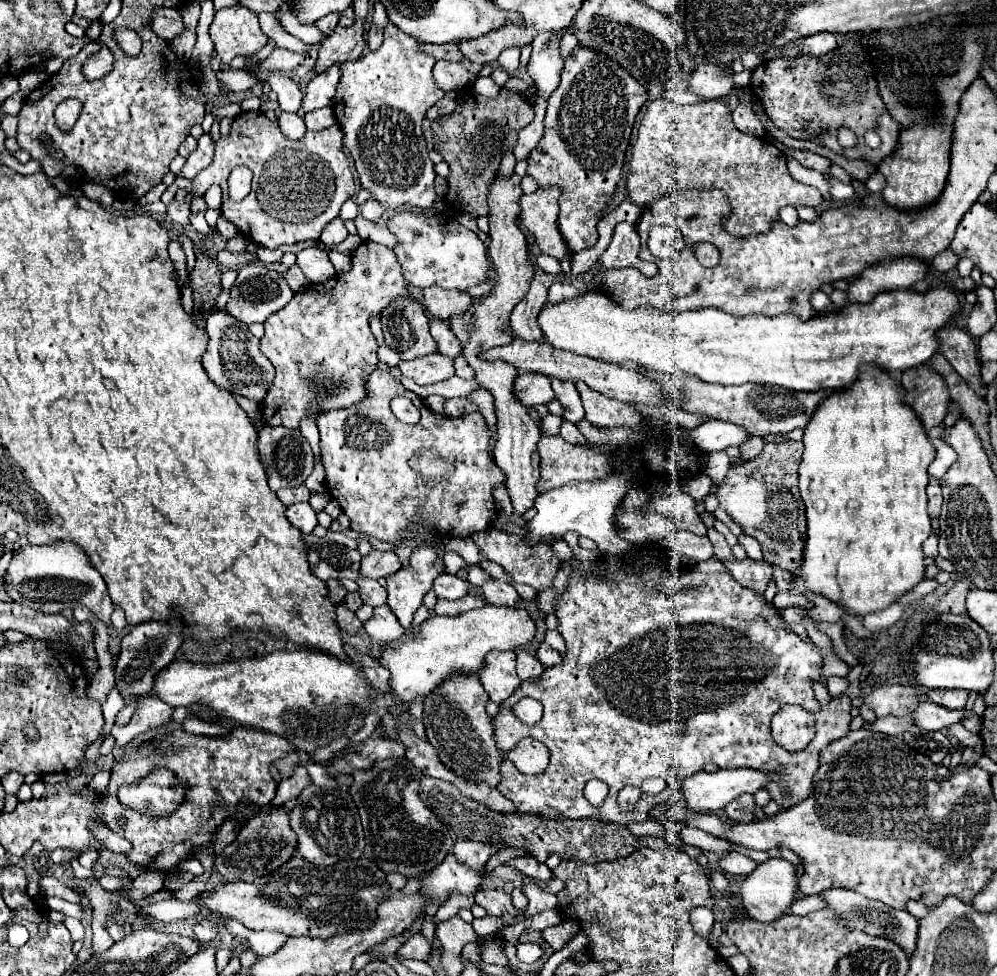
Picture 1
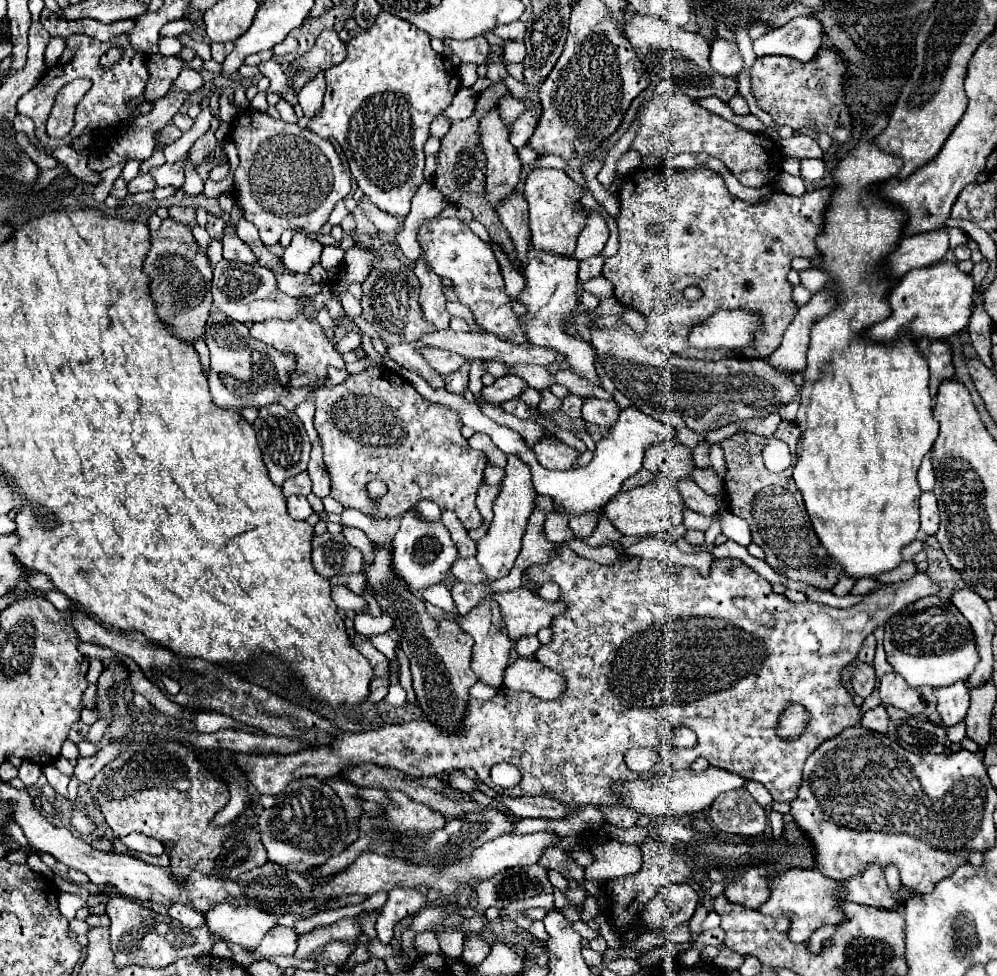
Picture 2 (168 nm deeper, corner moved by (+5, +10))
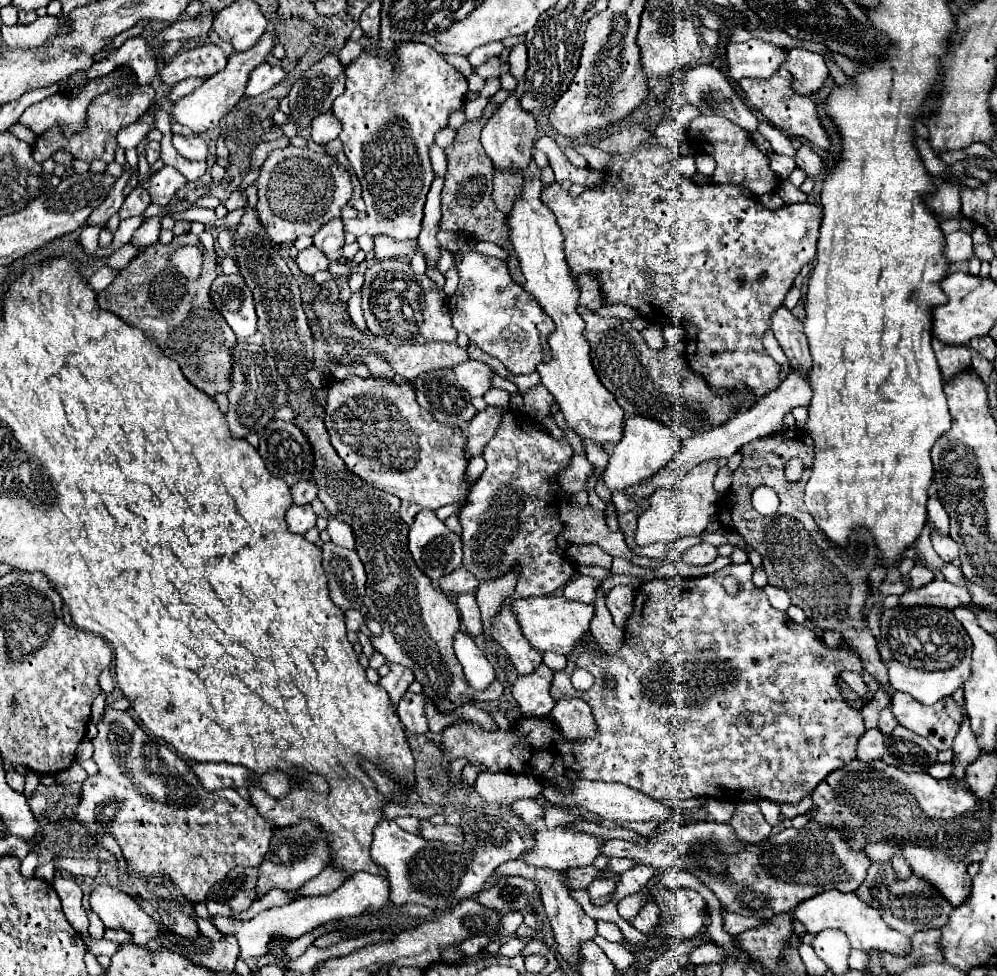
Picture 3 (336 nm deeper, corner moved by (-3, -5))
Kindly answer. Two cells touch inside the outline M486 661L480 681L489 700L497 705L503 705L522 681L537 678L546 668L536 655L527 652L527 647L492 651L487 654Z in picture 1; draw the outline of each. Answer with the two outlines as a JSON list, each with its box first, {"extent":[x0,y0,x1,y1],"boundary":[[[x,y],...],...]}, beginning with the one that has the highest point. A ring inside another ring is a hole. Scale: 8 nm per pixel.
[{"extent":[514,647,545,681],"boundary":[[[519,647],[514,649],[516,654],[516,669],[519,678],[522,681],[537,678],[545,670],[545,666],[539,662],[536,655],[527,652],[527,647]]]},{"extent":[481,651,522,705],"boundary":[[[492,651],[486,661],[481,684],[490,701],[503,705],[522,682],[517,674],[515,651]]]}]

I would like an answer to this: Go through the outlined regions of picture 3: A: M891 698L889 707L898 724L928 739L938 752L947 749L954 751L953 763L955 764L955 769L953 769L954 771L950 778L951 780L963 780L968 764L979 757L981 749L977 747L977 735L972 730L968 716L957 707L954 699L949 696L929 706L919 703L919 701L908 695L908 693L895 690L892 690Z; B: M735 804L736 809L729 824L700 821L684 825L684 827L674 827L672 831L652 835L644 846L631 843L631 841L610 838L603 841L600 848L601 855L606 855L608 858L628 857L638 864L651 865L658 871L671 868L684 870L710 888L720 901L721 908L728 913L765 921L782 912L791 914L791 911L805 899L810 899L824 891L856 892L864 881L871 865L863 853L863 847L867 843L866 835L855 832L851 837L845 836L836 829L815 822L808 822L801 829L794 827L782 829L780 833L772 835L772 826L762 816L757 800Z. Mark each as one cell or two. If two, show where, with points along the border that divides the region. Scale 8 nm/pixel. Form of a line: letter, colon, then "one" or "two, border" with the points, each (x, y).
A: two, border (965, 716), (961, 719), (957, 732), (952, 739), (951, 748)
B: two, border (729, 824), (735, 836), (748, 843), (759, 842), (771, 833)

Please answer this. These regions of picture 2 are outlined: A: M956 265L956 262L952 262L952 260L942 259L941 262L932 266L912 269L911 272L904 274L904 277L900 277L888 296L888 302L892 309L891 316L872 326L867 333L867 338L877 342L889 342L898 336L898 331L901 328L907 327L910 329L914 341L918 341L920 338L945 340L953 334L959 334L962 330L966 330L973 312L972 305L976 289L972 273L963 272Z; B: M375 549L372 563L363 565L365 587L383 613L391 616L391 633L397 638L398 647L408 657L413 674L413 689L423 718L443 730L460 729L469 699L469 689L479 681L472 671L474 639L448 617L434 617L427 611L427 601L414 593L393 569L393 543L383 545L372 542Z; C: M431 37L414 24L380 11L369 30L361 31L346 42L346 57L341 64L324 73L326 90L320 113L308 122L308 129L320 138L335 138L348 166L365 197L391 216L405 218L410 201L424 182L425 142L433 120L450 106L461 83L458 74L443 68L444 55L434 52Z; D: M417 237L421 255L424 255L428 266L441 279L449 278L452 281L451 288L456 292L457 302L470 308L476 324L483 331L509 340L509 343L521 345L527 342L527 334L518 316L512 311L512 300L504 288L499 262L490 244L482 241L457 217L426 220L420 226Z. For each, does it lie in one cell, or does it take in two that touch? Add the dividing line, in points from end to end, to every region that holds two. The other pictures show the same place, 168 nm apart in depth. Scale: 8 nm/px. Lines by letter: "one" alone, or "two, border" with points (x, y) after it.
A: one
B: one
C: one
D: one

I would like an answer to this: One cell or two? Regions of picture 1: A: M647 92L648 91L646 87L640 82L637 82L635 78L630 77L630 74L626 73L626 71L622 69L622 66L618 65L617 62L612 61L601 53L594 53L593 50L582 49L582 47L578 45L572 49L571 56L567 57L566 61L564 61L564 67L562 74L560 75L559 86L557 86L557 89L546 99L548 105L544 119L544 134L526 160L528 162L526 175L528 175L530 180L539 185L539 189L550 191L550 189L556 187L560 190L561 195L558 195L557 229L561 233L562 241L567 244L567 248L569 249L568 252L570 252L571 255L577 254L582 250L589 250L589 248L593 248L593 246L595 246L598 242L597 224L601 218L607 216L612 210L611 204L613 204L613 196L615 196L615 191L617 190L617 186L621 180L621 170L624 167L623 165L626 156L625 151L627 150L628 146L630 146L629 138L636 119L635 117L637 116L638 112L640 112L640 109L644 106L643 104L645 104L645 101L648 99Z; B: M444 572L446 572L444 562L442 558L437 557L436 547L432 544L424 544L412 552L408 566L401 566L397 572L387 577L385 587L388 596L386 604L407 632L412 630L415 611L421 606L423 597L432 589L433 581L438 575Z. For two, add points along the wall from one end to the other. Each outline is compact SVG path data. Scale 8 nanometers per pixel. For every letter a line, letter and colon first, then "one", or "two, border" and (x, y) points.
A: one
B: one

